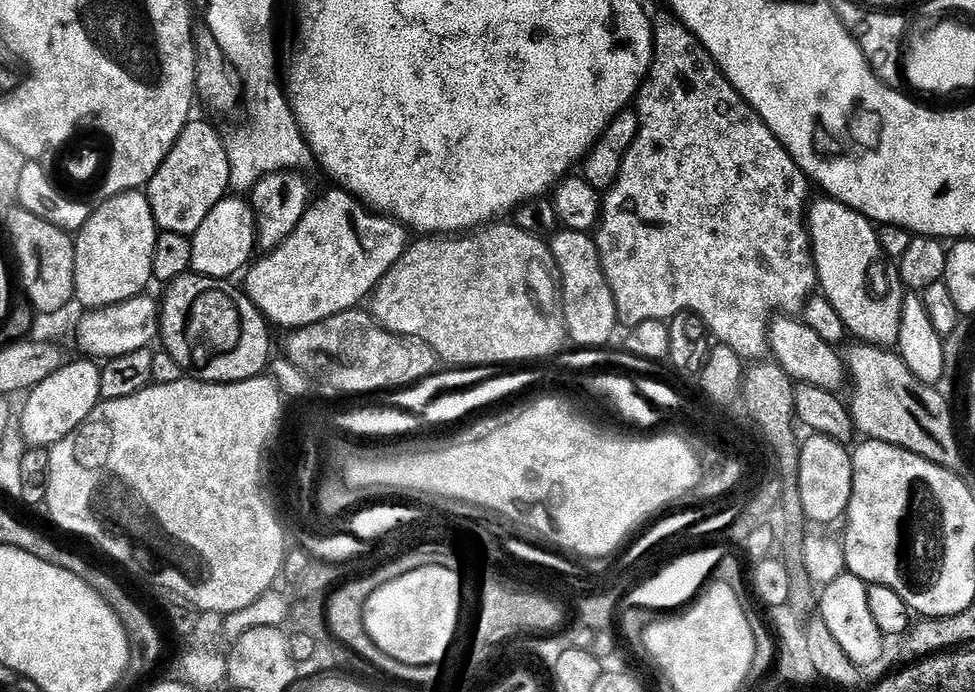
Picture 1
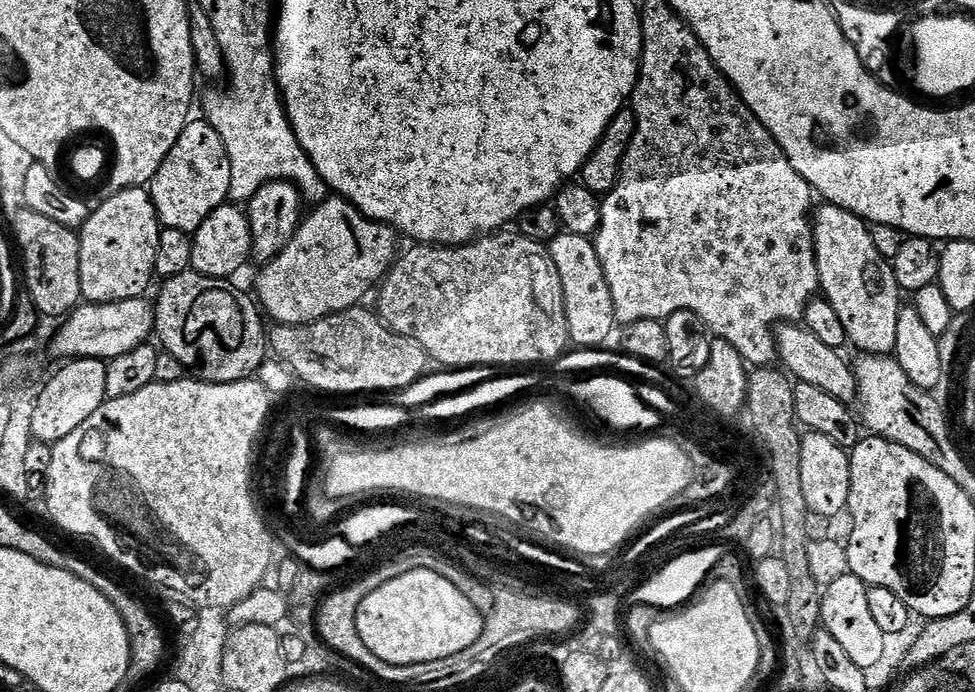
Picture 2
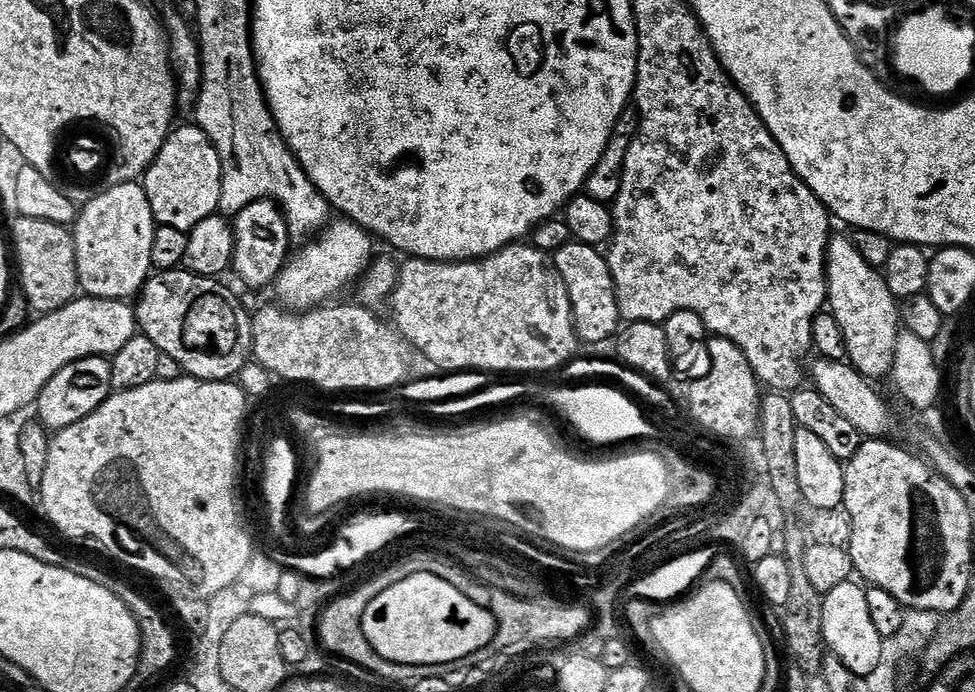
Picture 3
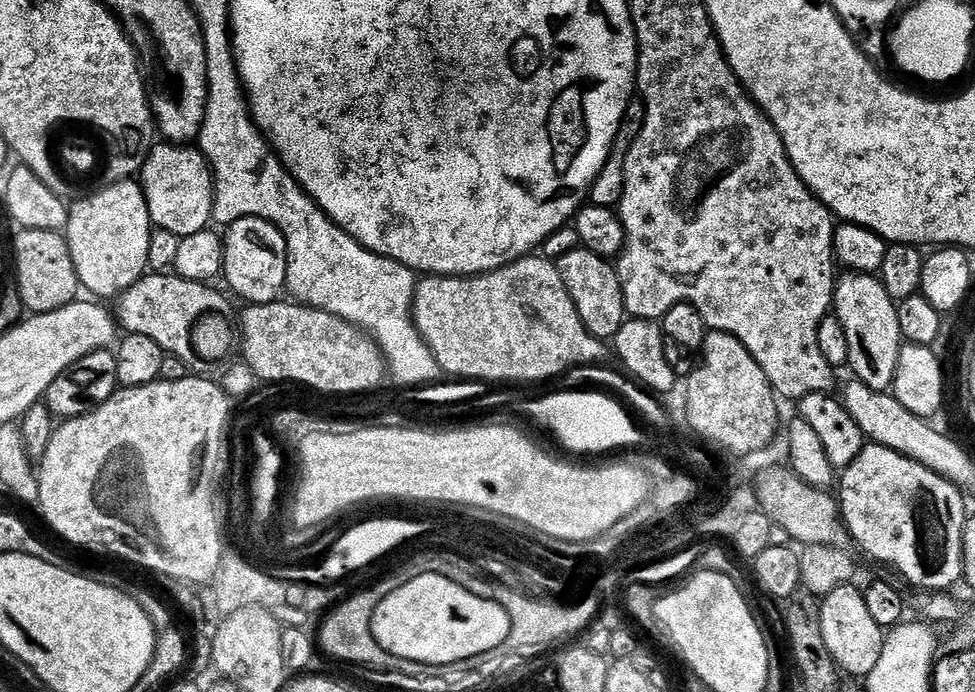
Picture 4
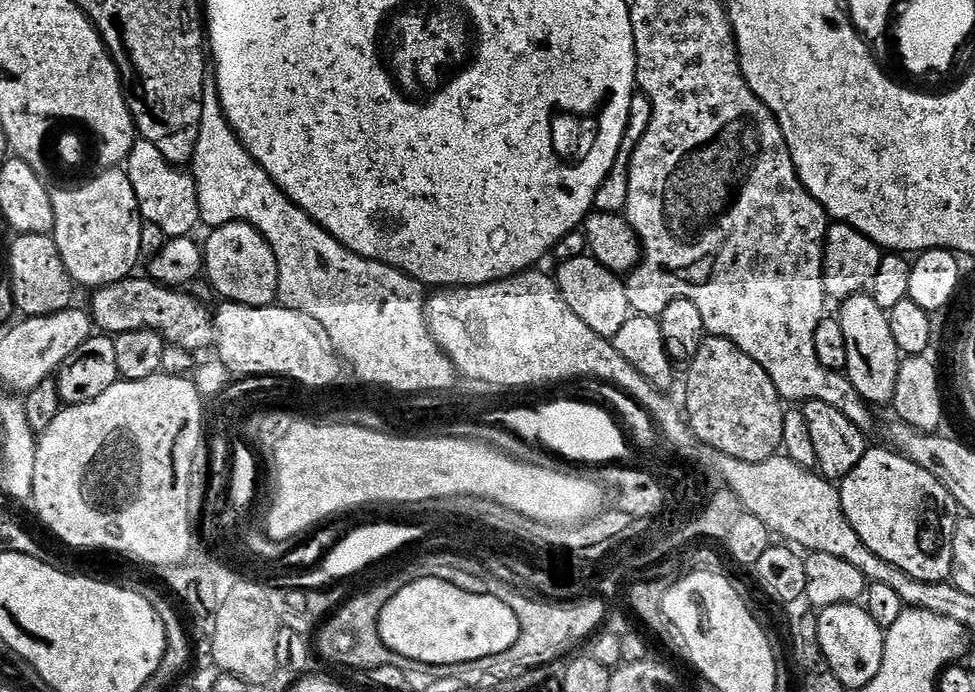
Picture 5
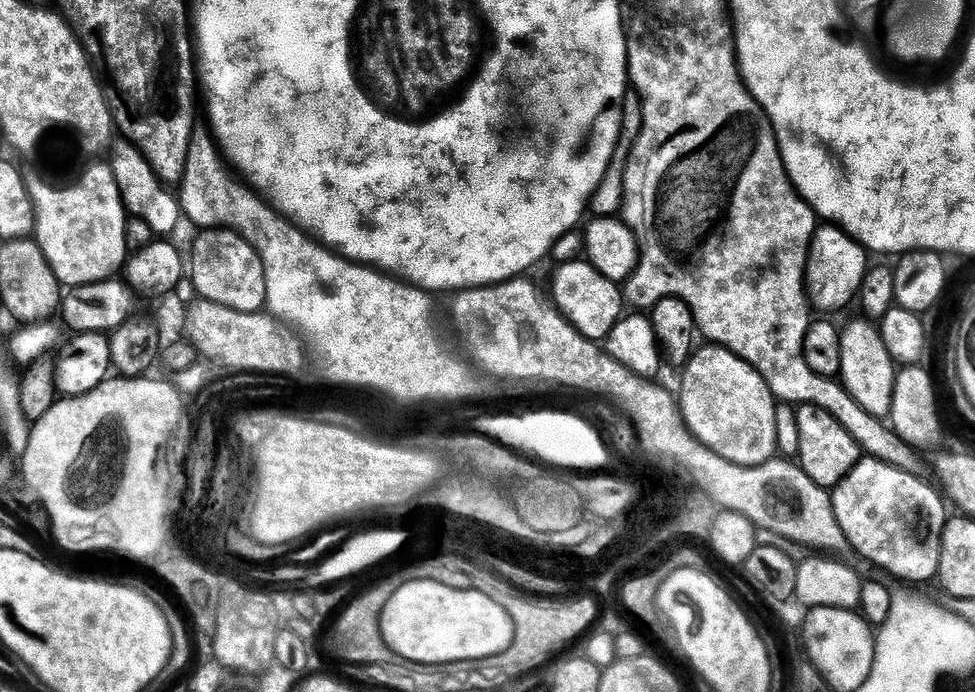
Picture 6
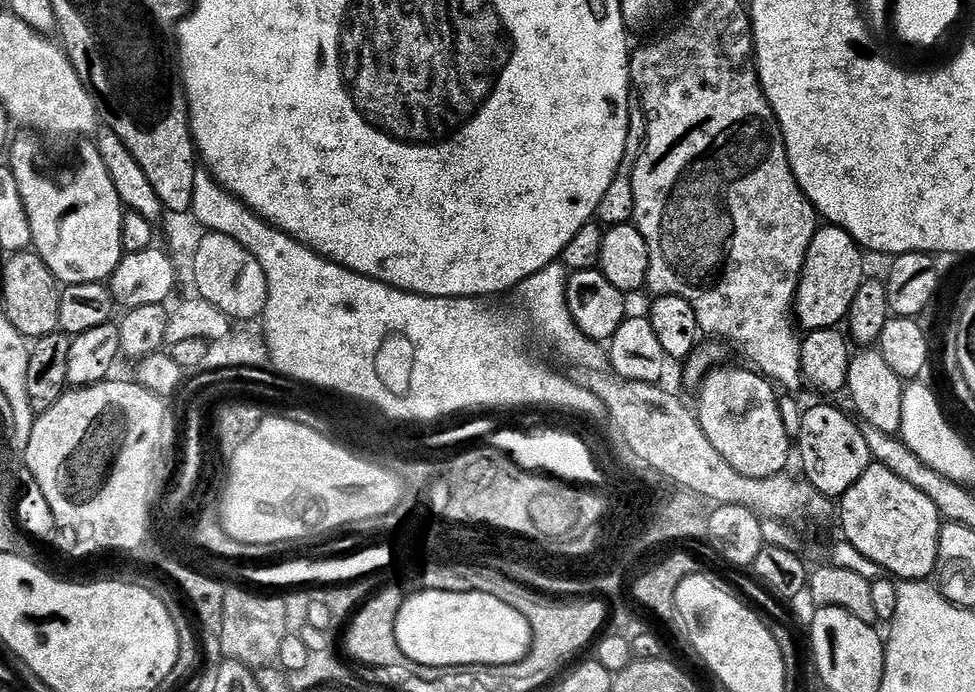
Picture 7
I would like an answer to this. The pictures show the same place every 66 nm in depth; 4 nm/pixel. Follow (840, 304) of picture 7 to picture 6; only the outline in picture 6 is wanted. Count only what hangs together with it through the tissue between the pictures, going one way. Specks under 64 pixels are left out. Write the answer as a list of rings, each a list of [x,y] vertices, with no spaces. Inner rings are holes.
[[[835,226],[817,227],[812,236],[812,248],[808,252],[808,275],[806,291],[813,309],[820,314],[832,314],[839,308],[855,301],[860,294],[860,287],[870,267],[869,253],[859,242],[842,228]]]

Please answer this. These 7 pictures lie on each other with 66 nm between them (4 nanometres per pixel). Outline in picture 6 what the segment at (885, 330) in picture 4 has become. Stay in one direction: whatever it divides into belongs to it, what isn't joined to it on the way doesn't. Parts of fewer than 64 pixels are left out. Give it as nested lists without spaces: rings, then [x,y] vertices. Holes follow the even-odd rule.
[[[859,319],[853,324],[843,325],[840,333],[842,366],[839,379],[854,398],[854,402],[862,406],[862,410],[866,410],[872,416],[888,418],[892,415],[898,365],[893,360],[890,350],[886,350],[886,342],[882,342],[879,327],[867,319]]]

